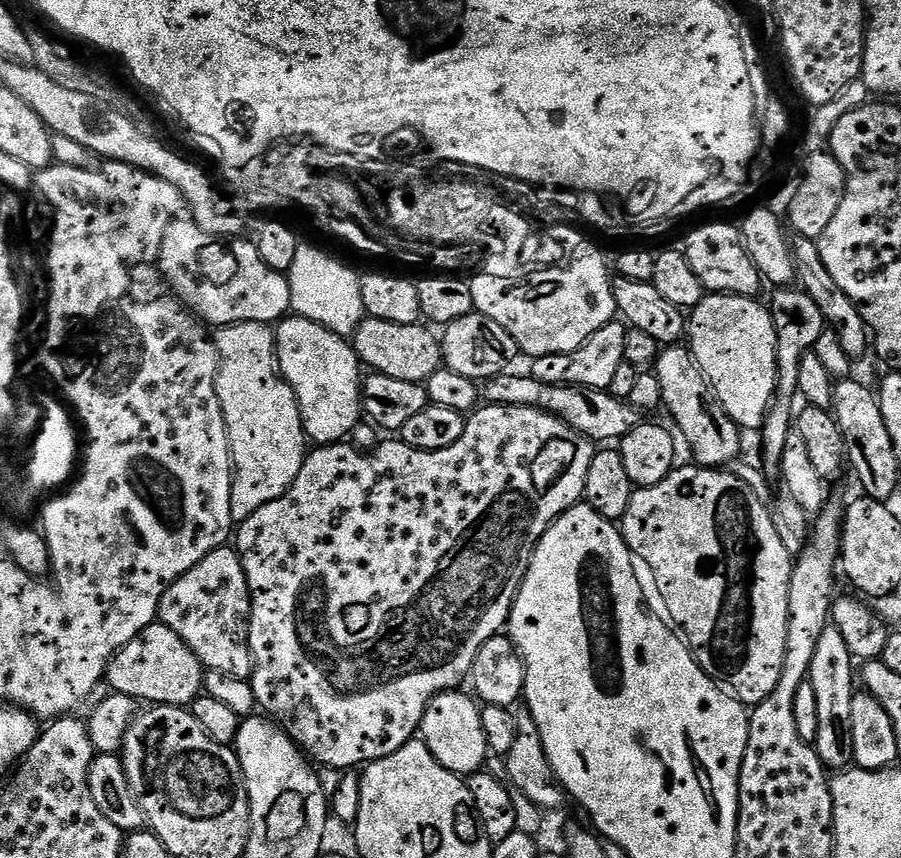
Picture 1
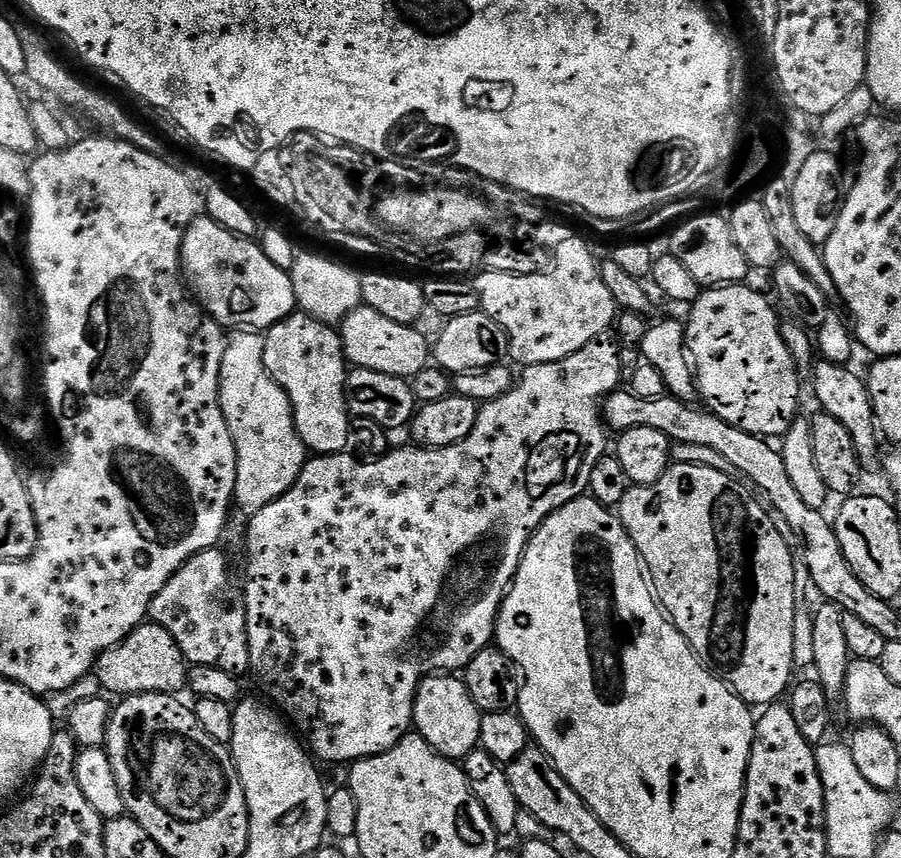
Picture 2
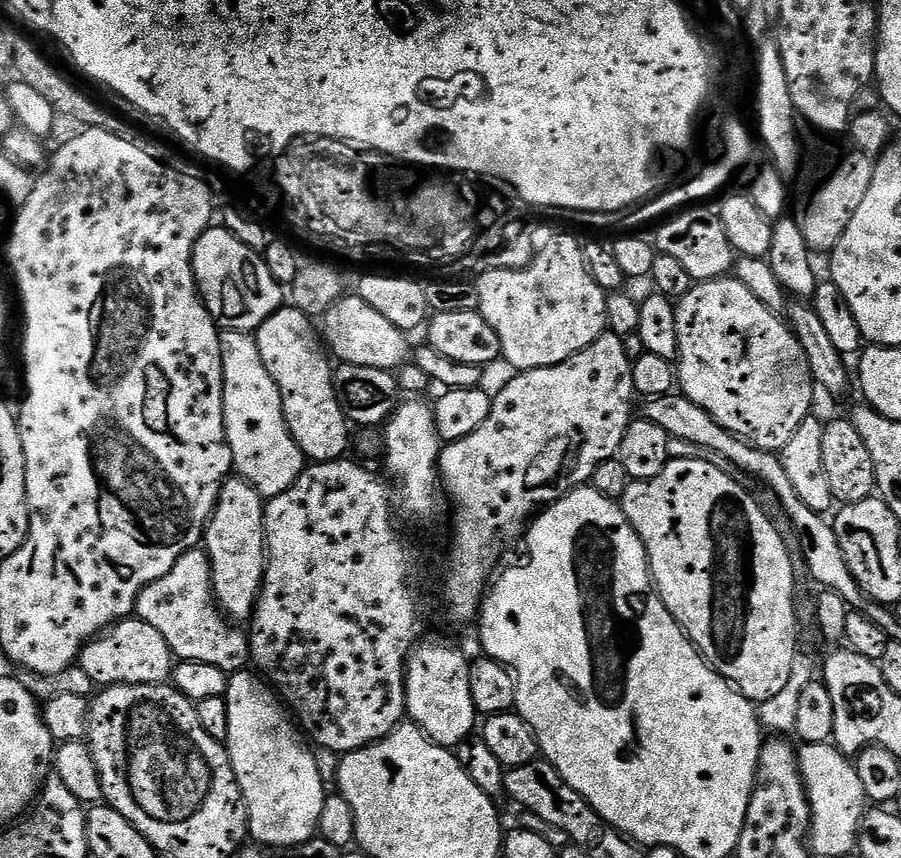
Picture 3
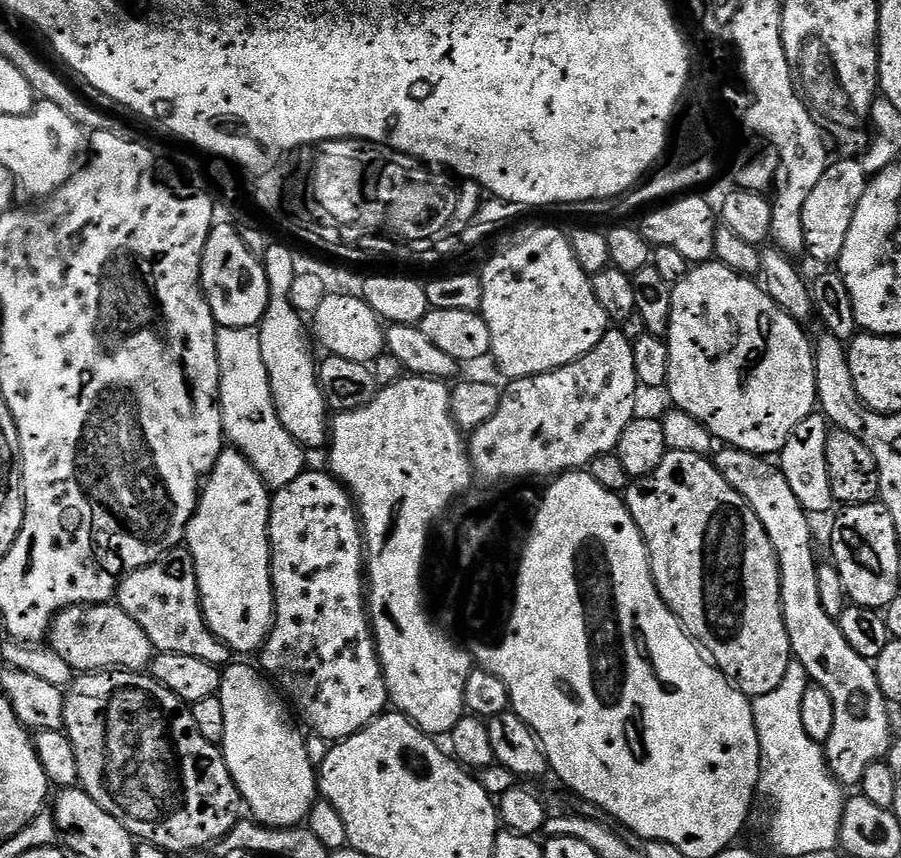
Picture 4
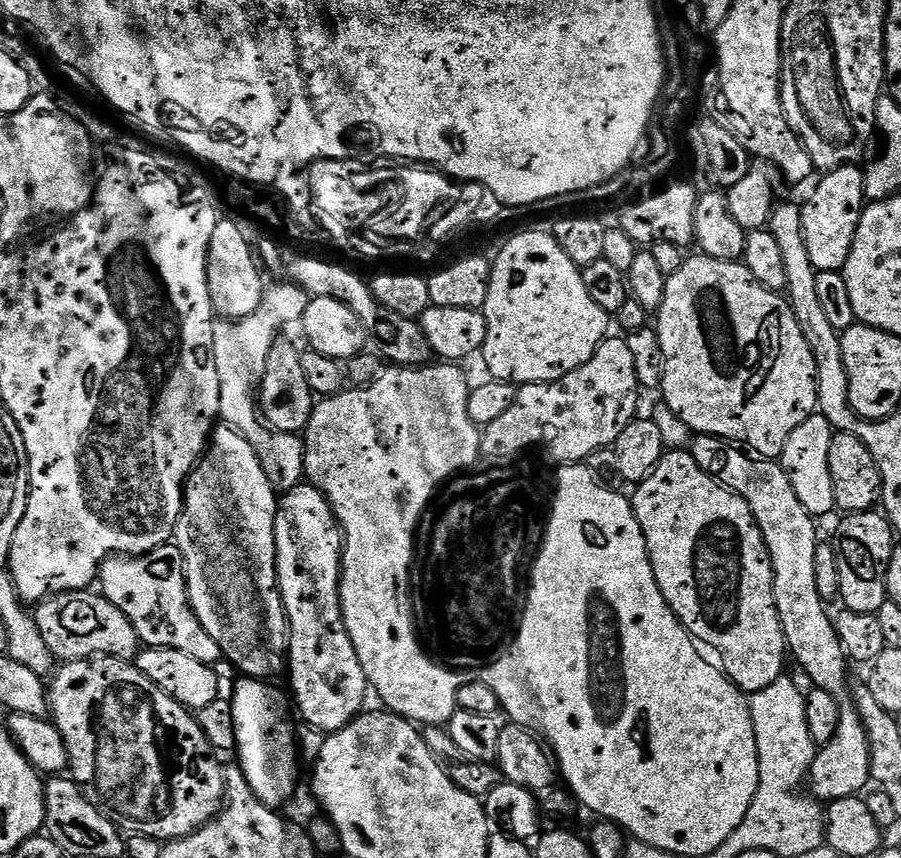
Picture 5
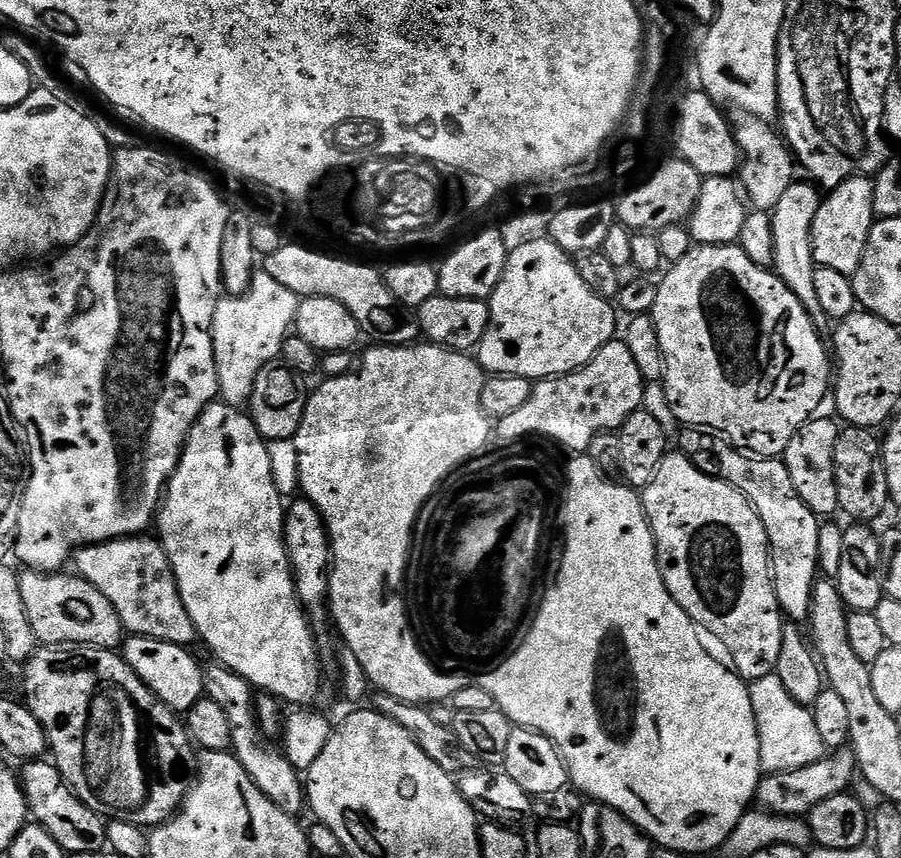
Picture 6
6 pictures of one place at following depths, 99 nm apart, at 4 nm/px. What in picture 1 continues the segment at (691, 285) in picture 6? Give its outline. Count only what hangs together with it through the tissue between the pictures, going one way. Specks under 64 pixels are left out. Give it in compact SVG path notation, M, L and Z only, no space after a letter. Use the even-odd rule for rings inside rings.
M708 294L686 320L686 340L696 365L741 430L763 428L776 395L776 331L771 311L760 302L751 296Z

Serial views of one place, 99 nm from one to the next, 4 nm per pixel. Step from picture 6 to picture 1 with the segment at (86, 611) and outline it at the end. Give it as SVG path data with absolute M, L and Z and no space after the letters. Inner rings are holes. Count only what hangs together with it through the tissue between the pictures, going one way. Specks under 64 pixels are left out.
M159 622L146 626L146 630L142 630L133 640L126 642L126 646L122 646L122 650L116 653L116 656L108 664L106 673L106 684L109 684L113 693L121 696L129 696L131 700L143 702L149 700L149 705L173 704L175 708L183 708L191 705L197 696L204 692L204 677L206 669L199 656L192 651L190 645L182 642L182 638L178 638L178 634L174 634L174 630L170 630L170 626Z

